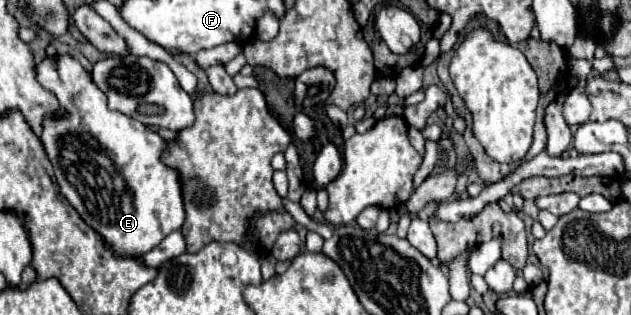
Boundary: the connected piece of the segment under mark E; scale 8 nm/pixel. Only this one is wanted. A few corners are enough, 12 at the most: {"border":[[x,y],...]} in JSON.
{"border":[[71,54],[41,144],[61,194],[119,256],[185,220],[169,142],[107,106]]}

